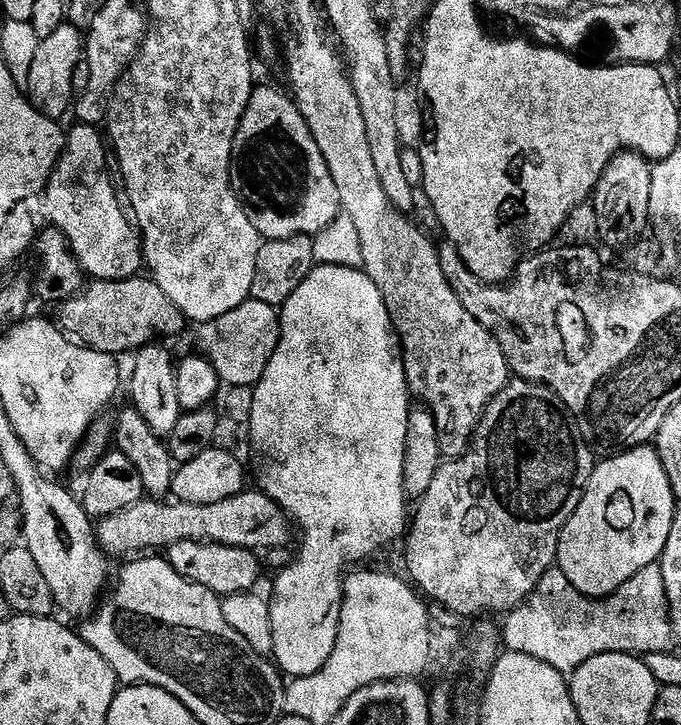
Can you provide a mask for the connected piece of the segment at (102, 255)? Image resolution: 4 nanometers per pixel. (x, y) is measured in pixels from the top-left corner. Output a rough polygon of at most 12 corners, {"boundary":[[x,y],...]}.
{"boundary":[[74,126],[44,191],[91,279],[143,269],[105,137]]}

